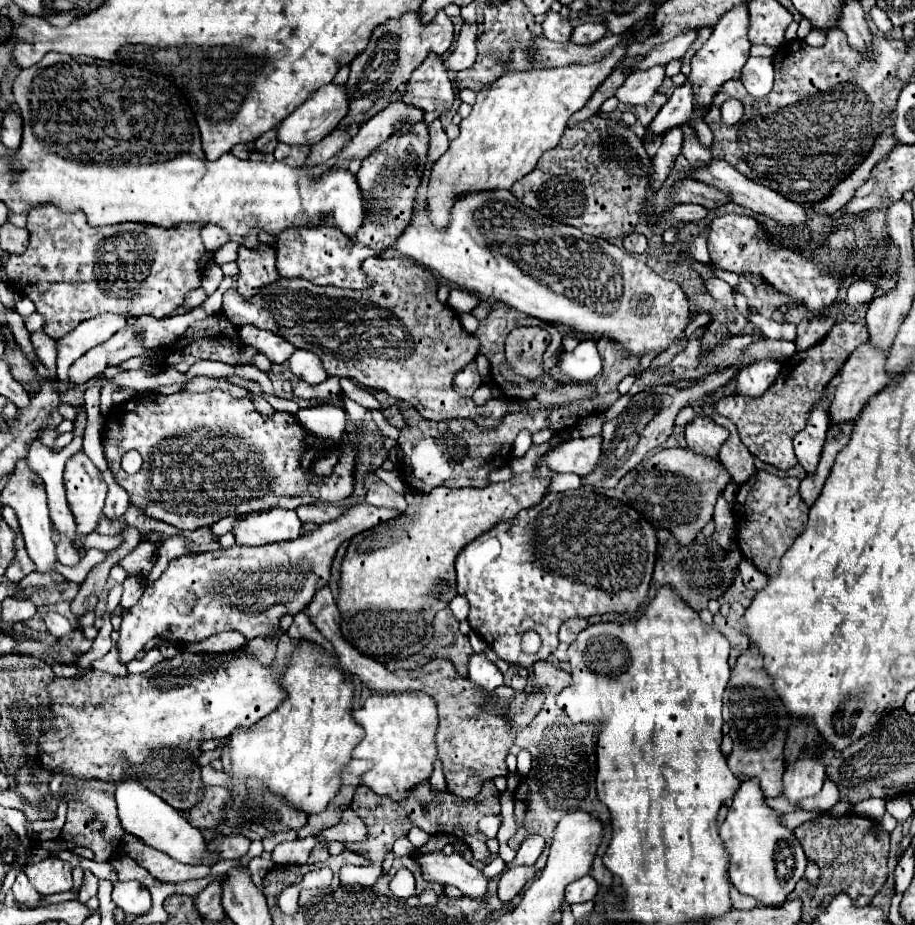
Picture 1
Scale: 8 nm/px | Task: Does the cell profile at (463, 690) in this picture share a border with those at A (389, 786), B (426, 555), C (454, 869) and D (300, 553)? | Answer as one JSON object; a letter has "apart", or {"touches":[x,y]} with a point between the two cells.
{"A":{"touches":[435,707]},"B":{"touches":[349,642]},"C":"apart","D":{"touches":[313,595]}}

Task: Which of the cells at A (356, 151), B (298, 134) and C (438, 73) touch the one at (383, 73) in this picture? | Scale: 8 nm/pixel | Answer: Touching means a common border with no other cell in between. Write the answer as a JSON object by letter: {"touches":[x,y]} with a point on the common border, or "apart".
{"A":{"touches":[376,113]},"B":{"touches":[348,105]},"C":{"touches":[420,63]}}

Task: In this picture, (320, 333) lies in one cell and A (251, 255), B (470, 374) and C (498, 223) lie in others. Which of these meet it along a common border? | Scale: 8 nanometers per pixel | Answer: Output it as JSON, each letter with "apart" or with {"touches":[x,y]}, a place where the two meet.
{"A":{"touches":[257,289]},"B":{"touches":[453,378]},"C":{"touches":[419,263]}}

